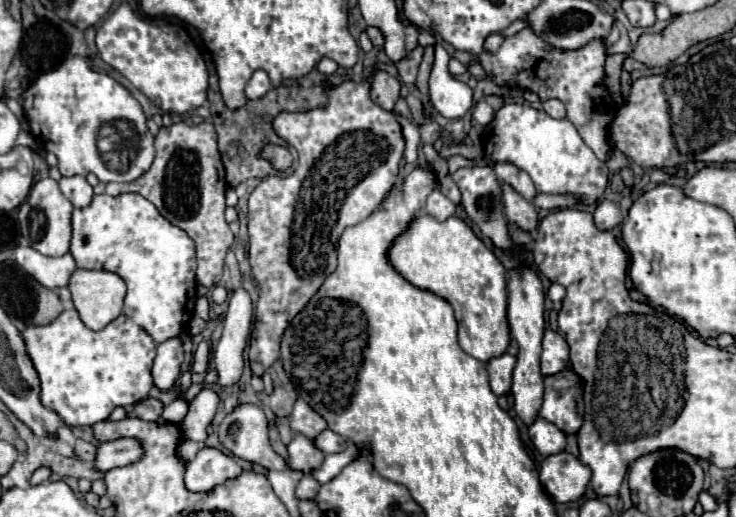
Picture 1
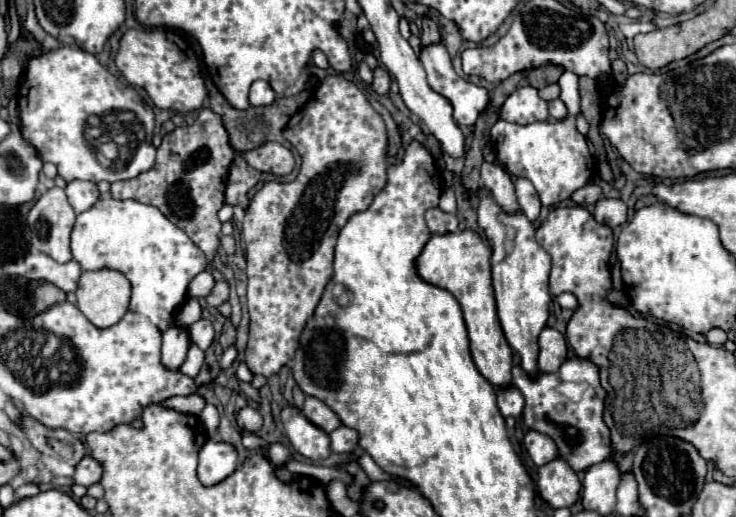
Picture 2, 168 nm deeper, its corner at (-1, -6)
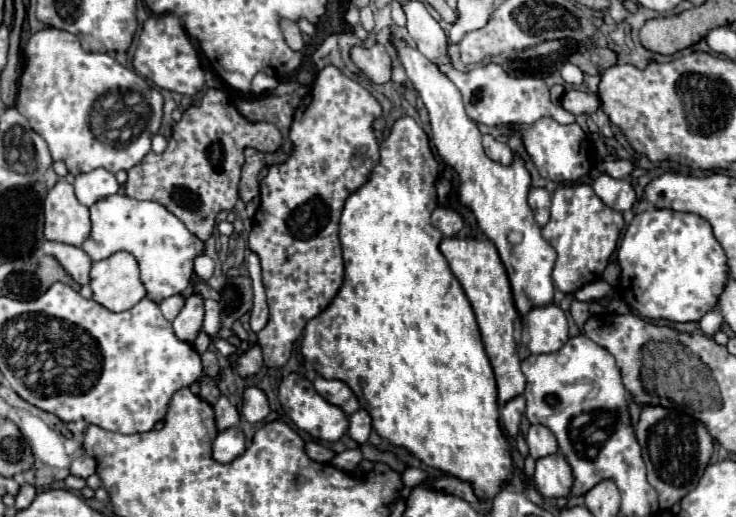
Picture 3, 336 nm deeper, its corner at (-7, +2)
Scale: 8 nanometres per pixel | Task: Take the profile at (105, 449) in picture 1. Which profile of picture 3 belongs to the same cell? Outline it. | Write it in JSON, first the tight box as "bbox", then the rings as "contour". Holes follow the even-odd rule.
{"bbox":[69,453,97,479],"contour":[[[81,453],[81,455],[73,457],[73,461],[71,461],[71,469],[69,469],[69,471],[71,471],[71,475],[75,475],[75,477],[83,477],[83,479],[87,479],[89,475],[95,473],[95,469],[97,469],[95,459],[89,457],[89,455],[85,455],[85,453]]]}

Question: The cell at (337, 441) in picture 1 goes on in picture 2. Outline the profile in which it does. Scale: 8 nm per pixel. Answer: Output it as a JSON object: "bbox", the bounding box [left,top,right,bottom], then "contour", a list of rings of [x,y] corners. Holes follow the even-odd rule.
{"bbox":[331,427,357,453],"contour":[[[339,427],[331,435],[331,451],[333,453],[351,453],[357,447],[357,431],[349,427]]]}

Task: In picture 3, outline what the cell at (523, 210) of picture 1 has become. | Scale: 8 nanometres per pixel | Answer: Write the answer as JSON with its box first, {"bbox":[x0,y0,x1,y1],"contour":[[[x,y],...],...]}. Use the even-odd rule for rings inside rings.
{"bbox":[483,135,513,165],"contour":[[[483,135],[483,147],[485,147],[487,157],[491,157],[493,161],[499,161],[499,163],[503,163],[503,165],[509,165],[511,159],[513,159],[513,153],[511,153],[509,145],[497,141],[497,139],[491,137],[491,135]]]}

